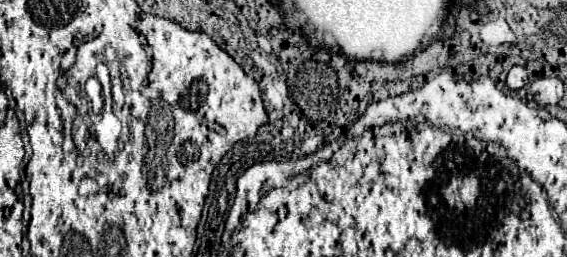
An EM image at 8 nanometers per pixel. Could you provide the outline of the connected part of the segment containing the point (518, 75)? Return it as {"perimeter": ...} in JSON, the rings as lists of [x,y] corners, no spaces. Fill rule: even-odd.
{"perimeter":[[[513,67],[513,69],[509,71],[505,83],[507,83],[507,87],[509,87],[511,91],[517,91],[517,89],[521,89],[521,87],[527,83],[527,79],[529,79],[529,73],[527,73],[525,67]]]}

